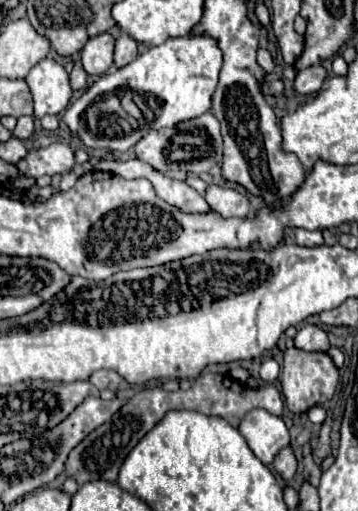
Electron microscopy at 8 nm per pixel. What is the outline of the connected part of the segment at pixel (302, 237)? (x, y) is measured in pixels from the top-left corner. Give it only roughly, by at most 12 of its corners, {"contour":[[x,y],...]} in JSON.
{"contour":[[297,227],[297,245],[323,245],[321,231]]}

